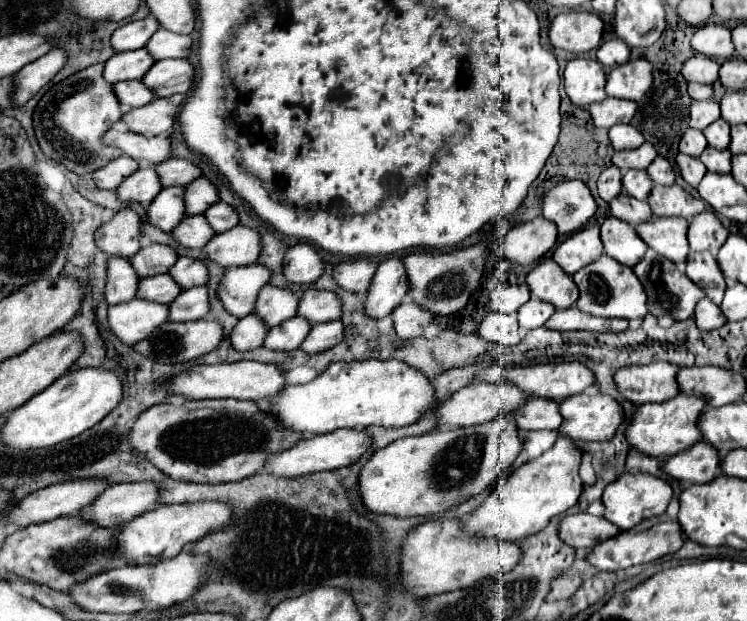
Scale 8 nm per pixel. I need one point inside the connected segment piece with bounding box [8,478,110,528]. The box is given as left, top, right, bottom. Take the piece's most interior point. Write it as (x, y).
(65, 498)

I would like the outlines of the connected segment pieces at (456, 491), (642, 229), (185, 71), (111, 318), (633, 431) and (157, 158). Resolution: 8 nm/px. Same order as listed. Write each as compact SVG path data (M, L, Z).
M498 416L492 422L468 426L468 428L444 428L434 430L422 436L408 436L388 444L382 450L376 450L372 458L366 462L360 474L360 496L364 506L376 514L392 514L392 516L430 516L446 512L452 506L462 504L464 500L480 494L494 482L500 472L508 470L512 462L522 452L522 436L514 420Z
M652 218L636 228L640 238L674 264L684 264L688 258L686 232L693 218Z
M158 60L146 78L142 78L158 96L172 96L176 92L188 92L194 86L194 66L188 60Z
M134 298L126 304L108 308L108 322L112 332L126 344L146 340L154 330L166 324L170 308L166 304Z
M678 394L676 398L660 404L642 404L634 414L634 422L626 430L626 438L636 450L650 456L674 456L678 452L690 450L694 444L704 440L698 428L698 418L702 416L704 408L706 402L702 402L702 398L686 394Z
M108 130L104 142L108 146L120 148L126 156L142 162L142 164L160 164L172 156L172 146L168 136L142 136L136 132L118 132Z

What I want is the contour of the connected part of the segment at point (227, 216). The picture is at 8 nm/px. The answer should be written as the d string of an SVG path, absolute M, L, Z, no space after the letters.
M218 202L214 206L210 206L206 212L204 212L208 224L214 228L214 232L226 232L234 226L240 224L240 218L238 218L238 212L226 204L226 202Z

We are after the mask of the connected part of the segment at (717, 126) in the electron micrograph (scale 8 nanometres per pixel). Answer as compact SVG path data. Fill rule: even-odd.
M720 118L718 122L712 122L704 130L704 136L706 136L706 140L708 140L710 146L714 146L718 150L724 150L730 144L730 124Z

